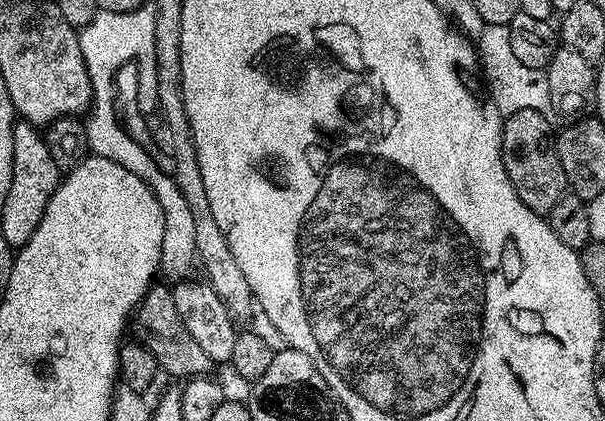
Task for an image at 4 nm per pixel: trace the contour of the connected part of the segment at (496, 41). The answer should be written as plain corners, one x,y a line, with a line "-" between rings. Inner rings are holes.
484,25
477,36
475,48
482,73
485,72
489,100
495,104
502,117
509,117
524,108
539,111
546,116
552,113
545,70
533,69
520,63
512,51
508,26

